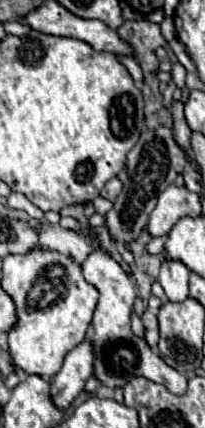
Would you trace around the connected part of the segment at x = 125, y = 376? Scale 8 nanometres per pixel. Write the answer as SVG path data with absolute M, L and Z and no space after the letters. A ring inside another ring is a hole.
M96 250L90 252L82 264L82 274L88 284L92 284L98 294L98 306L92 318L92 352L94 352L94 372L92 376L108 388L124 388L132 378L144 376L156 384L164 384L172 394L184 394L186 390L186 376L170 368L152 348L146 344L144 338L136 336L130 328L132 304L134 304L134 282L126 276L126 272L114 262L108 254Z

